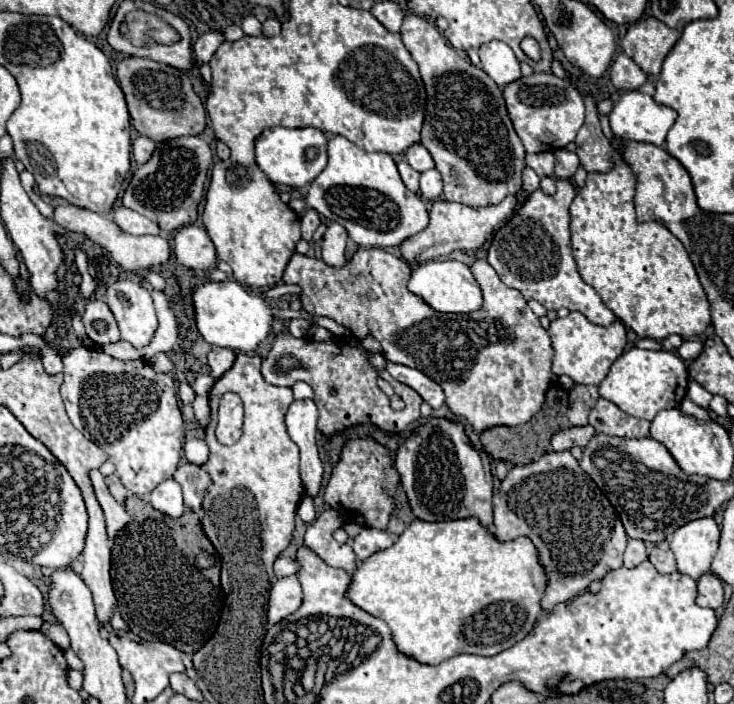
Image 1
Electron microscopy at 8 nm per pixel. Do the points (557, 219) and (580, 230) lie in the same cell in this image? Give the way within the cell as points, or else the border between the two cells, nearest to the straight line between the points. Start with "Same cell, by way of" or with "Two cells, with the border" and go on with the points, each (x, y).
Two cells, with the border (576, 188), (576, 195), (569, 209), (570, 242), (573, 257), (583, 281), (597, 291), (606, 306)

